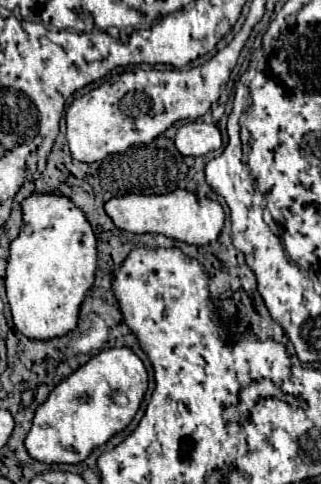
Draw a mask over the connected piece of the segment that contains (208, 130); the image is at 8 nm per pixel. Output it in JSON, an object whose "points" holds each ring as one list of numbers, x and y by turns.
{"points":[[188,122,176,132,176,148,182,156,204,156,220,146,222,136,214,124]]}

